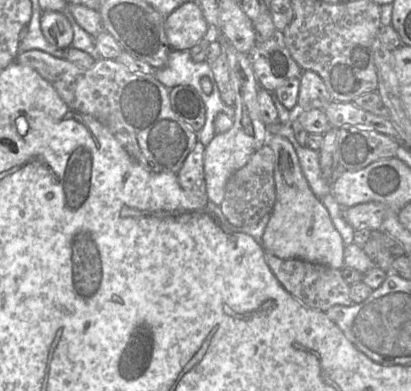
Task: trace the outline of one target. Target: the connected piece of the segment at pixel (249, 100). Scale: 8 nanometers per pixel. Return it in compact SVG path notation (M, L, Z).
M225 40L224 51L227 54L229 77L234 92L234 122L232 127L215 135L204 151L204 176L209 201L220 206L224 199L229 178L249 161L259 148L267 144L270 136L267 126L261 121L258 111L258 93L260 87L252 68L250 54L238 51Z

